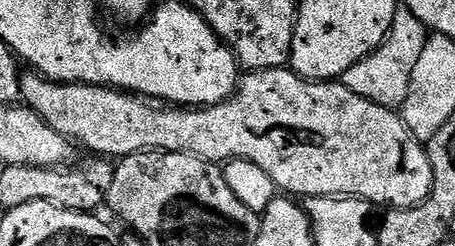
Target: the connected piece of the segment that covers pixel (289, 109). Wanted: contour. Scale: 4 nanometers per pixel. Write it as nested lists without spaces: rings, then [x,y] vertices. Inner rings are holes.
[[[288,67],[248,73],[228,100],[211,108],[182,110],[177,106],[154,106],[119,90],[91,84],[54,84],[36,74],[22,75],[19,95],[25,99],[24,107],[39,114],[55,134],[74,145],[90,148],[101,158],[120,158],[136,152],[182,152],[218,166],[231,160],[246,160],[259,166],[277,189],[290,197],[352,198],[366,200],[370,206],[386,204],[384,207],[389,210],[415,208],[433,189],[426,145],[410,134],[394,109],[359,98],[341,82],[310,83]]]

